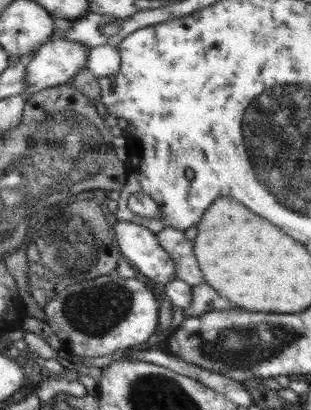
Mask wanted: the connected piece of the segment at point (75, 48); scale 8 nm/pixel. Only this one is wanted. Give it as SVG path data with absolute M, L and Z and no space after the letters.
M62 38L43 43L26 60L23 98L27 101L47 87L67 84L75 73L86 66L88 51L87 45Z

